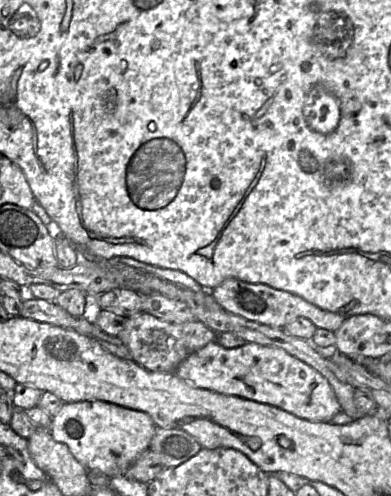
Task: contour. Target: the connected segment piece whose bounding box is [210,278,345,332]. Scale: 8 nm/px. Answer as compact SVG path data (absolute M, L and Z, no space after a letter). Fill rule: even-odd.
M229 278L213 290L210 290L210 292L216 302L230 314L239 315L247 320L256 321L274 328L283 328L293 320L305 317L317 328L335 332L345 320L345 317L338 313L322 310L298 295L275 289L263 283L250 283L238 278Z

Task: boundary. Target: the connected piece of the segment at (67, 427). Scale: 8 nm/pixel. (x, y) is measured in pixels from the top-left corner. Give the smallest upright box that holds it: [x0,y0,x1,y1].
[48,400,156,479]

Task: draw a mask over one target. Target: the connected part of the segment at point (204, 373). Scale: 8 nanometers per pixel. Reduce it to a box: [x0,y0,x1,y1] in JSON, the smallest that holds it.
[175,340,341,423]

